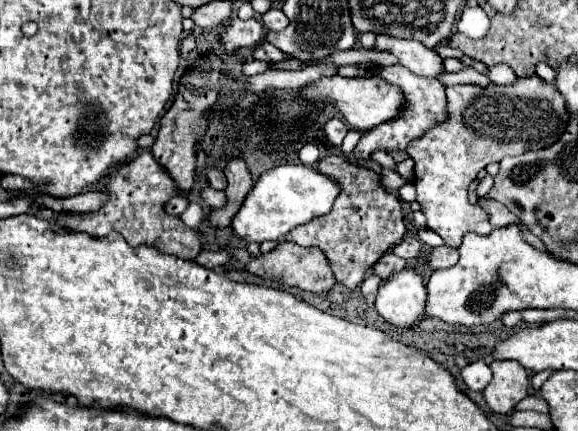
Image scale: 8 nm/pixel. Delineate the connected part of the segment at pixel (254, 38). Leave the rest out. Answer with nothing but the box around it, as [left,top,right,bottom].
[222,18,266,55]

